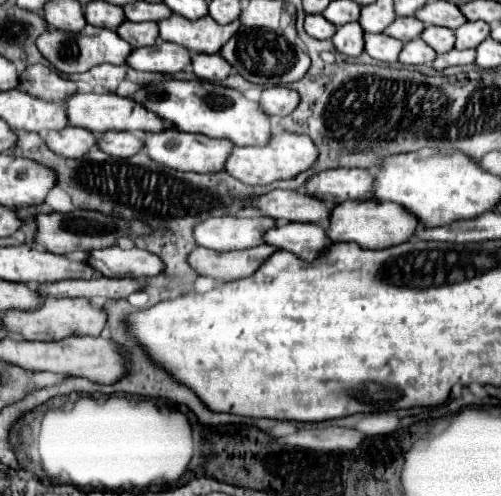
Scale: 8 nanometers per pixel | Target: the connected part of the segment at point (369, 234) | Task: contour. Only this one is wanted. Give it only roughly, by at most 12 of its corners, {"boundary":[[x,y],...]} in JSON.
{"boundary":[[349,200],[327,236],[363,248],[411,240],[419,220],[393,202]]}

